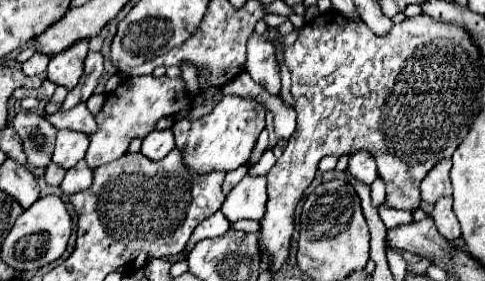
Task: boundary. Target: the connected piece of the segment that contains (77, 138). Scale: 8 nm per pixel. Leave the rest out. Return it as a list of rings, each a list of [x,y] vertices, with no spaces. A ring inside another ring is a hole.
[[[61,129],[57,133],[57,143],[53,151],[53,163],[71,169],[77,161],[81,161],[87,153],[89,147],[89,137],[79,131],[71,129]]]

